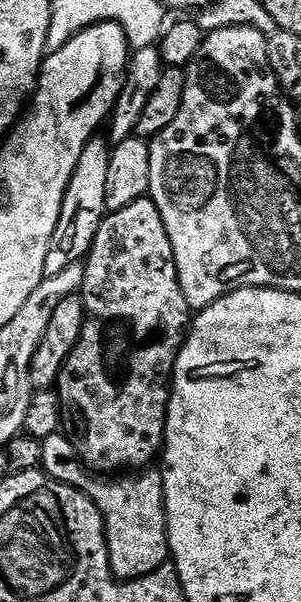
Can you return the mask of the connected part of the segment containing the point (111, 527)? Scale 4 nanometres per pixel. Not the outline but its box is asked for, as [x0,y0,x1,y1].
[42,431,171,581]

